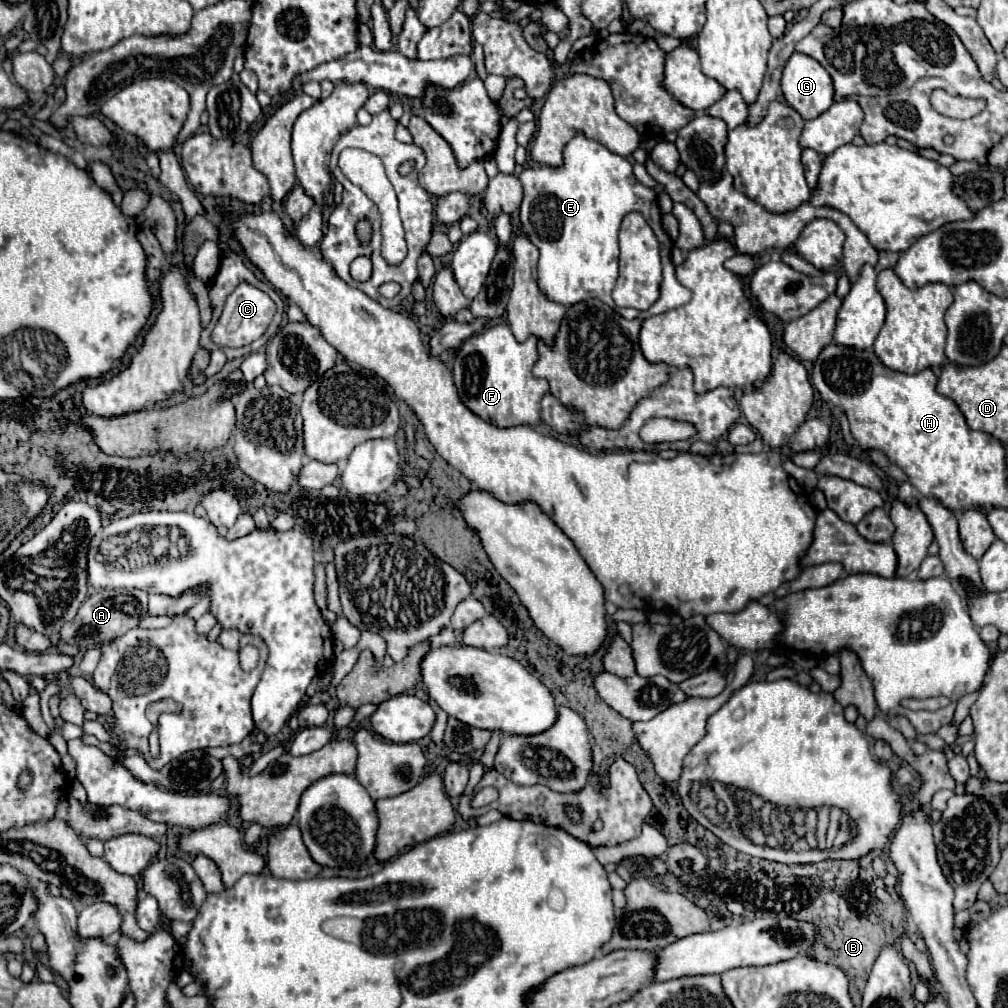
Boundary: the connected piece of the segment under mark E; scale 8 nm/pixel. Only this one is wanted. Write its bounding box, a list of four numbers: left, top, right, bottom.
[518,135,690,320]

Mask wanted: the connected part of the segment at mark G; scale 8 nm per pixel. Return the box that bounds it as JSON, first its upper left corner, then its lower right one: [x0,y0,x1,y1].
[782,53,834,119]

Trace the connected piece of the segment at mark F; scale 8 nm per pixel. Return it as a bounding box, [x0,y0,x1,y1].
[452,323,548,427]

